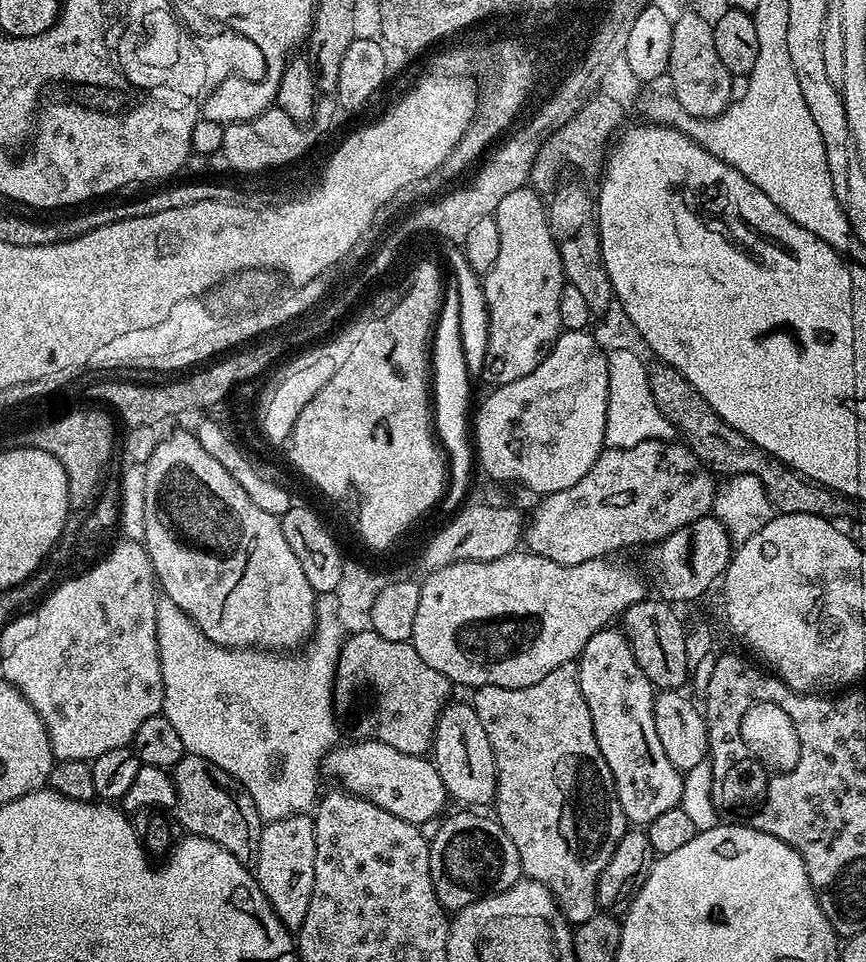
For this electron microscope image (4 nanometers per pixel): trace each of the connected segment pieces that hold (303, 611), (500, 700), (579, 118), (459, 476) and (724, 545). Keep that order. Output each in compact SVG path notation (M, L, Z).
M195 431L188 432L172 432L169 436L165 435L158 442L158 446L154 446L154 454L150 454L147 464L144 465L144 473L146 474L146 498L144 499L144 534L142 543L145 552L148 553L150 562L152 563L152 571L158 581L158 588L161 593L170 602L174 602L174 606L178 606L178 610L182 610L193 622L198 625L200 632L206 634L206 638L210 638L210 642L220 644L223 648L254 648L257 650L292 650L297 646L303 645L305 641L311 637L312 630L316 626L316 602L318 593L310 586L310 581L306 579L306 574L302 571L302 566L298 563L298 558L294 555L294 550L290 550L290 545L286 543L286 534L282 534L282 526L280 525L280 517L274 514L266 514L266 510L254 506L254 502L250 502L250 498L246 494L246 490L242 490L242 486L238 486L238 482L234 482L234 478L221 466L214 457L202 446L202 442L198 442Z
M575 663L563 664L550 670L542 682L534 682L534 686L503 688L487 684L475 689L470 697L493 748L497 774L495 819L500 821L510 842L514 842L514 850L518 850L521 873L529 880L542 882L550 890L560 913L572 926L597 915L596 882L610 854L614 854L618 842L630 828L616 797L610 766L606 766L606 758L598 750L598 738L594 738L590 710L586 698L582 698L576 670Z
M599 92L596 96L590 97L578 114L570 118L560 129L556 129L544 137L533 163L531 187L537 193L544 194L544 191L547 193L549 191L548 176L554 175L563 164L569 164L572 168L581 168L584 172L597 171L596 173L599 173L605 167L610 141L617 135L618 129L621 127L620 119L624 114L626 114L625 109L606 93Z
M453 282L445 285L444 301L433 329L430 345L430 388L432 391L433 427L437 441L448 459L448 485L440 502L447 514L457 511L465 501L470 482L470 468L474 466L474 454L470 441L470 383L462 340L460 336L460 301L457 286Z
M709 514L695 520L687 528L674 530L651 549L652 564L656 567L656 584L665 601L696 600L712 583L719 581L732 558L734 545L724 531L722 522Z

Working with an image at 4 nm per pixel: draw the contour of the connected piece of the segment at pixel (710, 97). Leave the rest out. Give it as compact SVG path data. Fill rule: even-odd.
M691 10L681 11L672 22L667 74L674 82L673 97L688 116L719 116L734 99L734 77L726 70L726 66L722 66L722 61L718 59L718 50L714 50L712 26Z

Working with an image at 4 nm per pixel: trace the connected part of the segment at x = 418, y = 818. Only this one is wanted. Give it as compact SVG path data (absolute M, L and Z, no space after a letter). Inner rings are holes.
M356 738L351 742L341 748L333 747L322 760L322 772L332 780L340 780L343 791L374 802L374 806L417 826L435 821L445 811L444 803L449 803L450 797L431 759L402 754L402 750L377 740Z

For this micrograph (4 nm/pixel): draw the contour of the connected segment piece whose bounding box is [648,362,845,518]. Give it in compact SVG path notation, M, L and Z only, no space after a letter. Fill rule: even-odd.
M663 362L653 363L648 369L650 378L650 390L654 394L654 402L662 410L664 417L672 423L673 429L682 435L683 443L700 460L705 468L721 477L741 476L750 474L758 478L764 487L764 493L768 495L773 509L780 514L814 514L825 518L837 518L844 512L845 501L831 488L824 488L815 480L809 480L800 473L788 468L769 452L764 452L750 438L746 438L742 432L734 430L723 420L710 405L703 400L682 378L677 368Z

